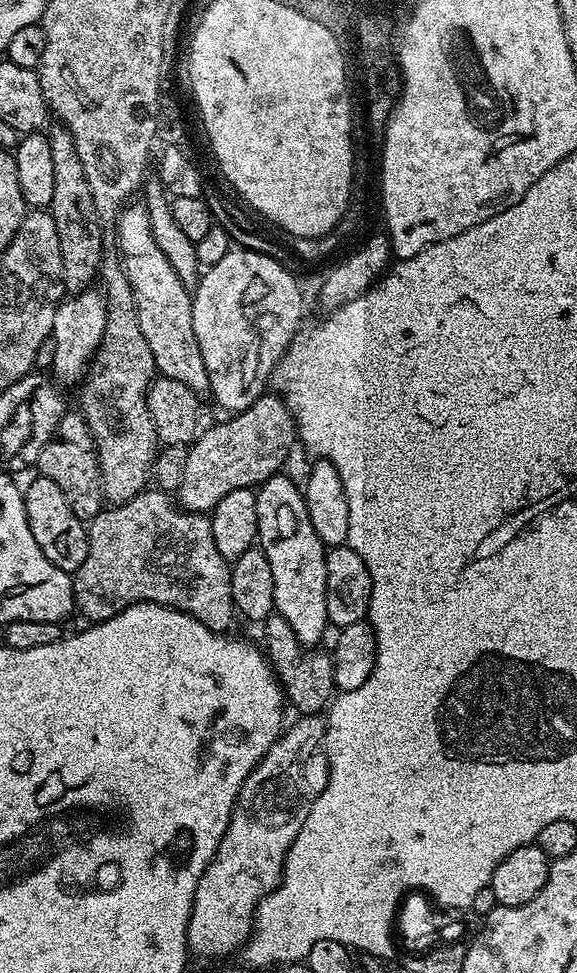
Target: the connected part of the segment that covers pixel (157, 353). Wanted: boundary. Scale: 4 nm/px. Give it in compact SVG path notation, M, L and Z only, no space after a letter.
M132 202L120 213L114 225L118 255L124 265L124 272L130 278L130 286L134 290L134 302L138 310L138 326L142 326L142 338L146 338L146 346L150 346L150 354L154 354L156 371L166 378L174 378L174 382L182 382L182 386L190 386L198 394L208 392L208 371L206 362L202 362L202 350L198 350L198 338L194 338L194 314L192 313L192 292L182 286L182 278L174 274L174 266L166 262L166 254L162 254L158 242L154 242L154 230L150 230L150 214L143 203Z

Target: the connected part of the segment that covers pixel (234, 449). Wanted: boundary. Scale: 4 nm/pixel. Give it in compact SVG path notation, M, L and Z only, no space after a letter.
M275 394L262 395L245 412L237 412L224 419L228 420L214 425L213 428L205 427L187 449L185 473L182 474L178 489L178 504L183 511L211 513L212 509L218 506L218 502L222 502L222 498L226 498L226 494L231 494L233 490L255 489L266 483L283 469L280 467L287 462L288 455L292 452L292 443L295 445L298 440L296 422L283 399Z

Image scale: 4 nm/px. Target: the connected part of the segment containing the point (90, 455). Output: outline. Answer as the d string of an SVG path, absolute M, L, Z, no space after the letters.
M65 411L64 417L56 427L55 436L50 442L46 442L42 454L36 460L35 467L39 475L50 478L50 482L58 485L58 490L62 490L63 496L66 497L66 502L70 502L70 510L74 510L74 514L78 514L80 520L92 521L105 507L96 443L83 412Z

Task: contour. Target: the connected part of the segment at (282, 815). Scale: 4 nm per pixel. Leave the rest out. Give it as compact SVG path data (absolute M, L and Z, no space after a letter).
M320 714L301 715L298 720L300 721L292 729L289 727L281 735L274 746L270 746L270 750L260 759L258 766L254 766L254 770L246 778L246 782L242 782L242 790L238 794L236 805L230 814L230 822L226 826L226 834L222 834L222 842L218 846L216 857L206 866L206 870L198 882L198 890L194 890L194 906L192 907L190 922L188 923L188 951L193 957L228 956L231 952L239 953L243 949L245 942L252 934L252 922L256 919L257 906L279 886L280 875L284 872L286 854L290 850L290 846L294 846L294 838L298 838L298 830L302 830L302 822L306 822L306 814L310 814L314 802L320 797L322 790L326 786L328 781L328 753L324 750L324 739L326 738L328 725L325 717Z

